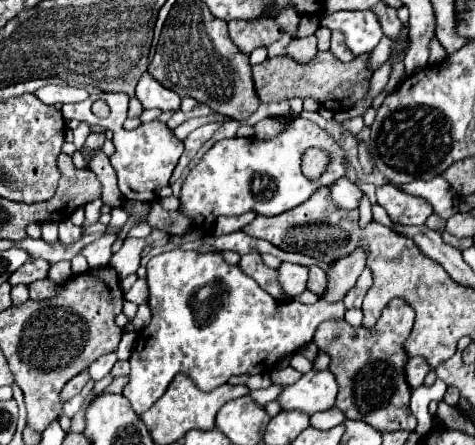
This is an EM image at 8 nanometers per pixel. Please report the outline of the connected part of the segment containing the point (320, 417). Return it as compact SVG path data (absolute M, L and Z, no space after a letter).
M332 407L332 409L328 409L328 411L314 413L314 415L310 417L310 425L316 427L316 429L332 429L332 427L340 425L344 419L346 419L346 417L344 417L336 407Z

